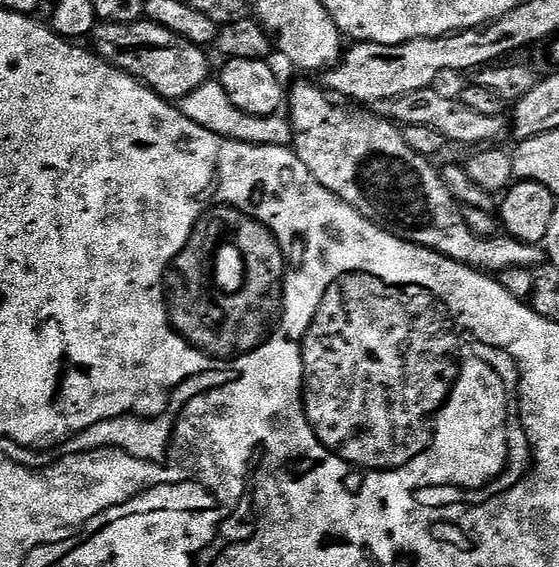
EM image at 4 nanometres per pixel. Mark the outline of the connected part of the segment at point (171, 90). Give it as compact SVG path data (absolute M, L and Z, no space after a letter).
M145 18L130 24L99 23L92 36L98 39L97 51L103 60L109 60L114 67L142 81L164 100L180 102L211 79L210 60L199 45Z

